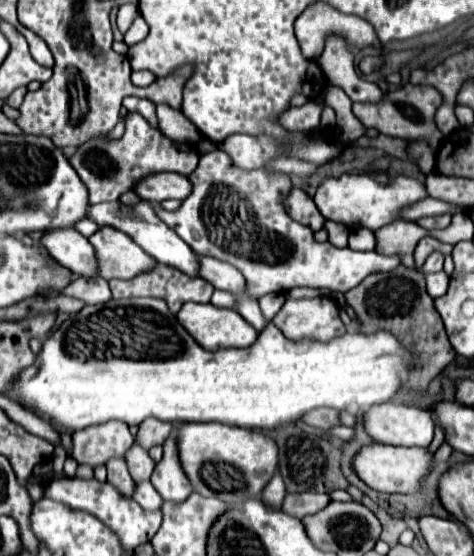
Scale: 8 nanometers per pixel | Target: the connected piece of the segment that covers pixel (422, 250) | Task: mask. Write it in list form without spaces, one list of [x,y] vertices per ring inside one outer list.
[[[431,236],[421,238],[419,244],[417,244],[417,248],[415,248],[415,268],[417,268],[417,270],[421,270],[425,258],[427,258],[429,252],[433,252],[433,250],[441,250],[441,252],[447,256],[447,254],[451,254],[453,246],[451,246],[451,244],[443,244],[443,242],[439,242],[439,240],[431,238]]]

